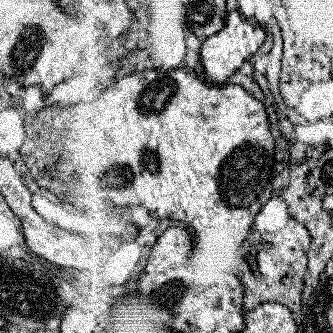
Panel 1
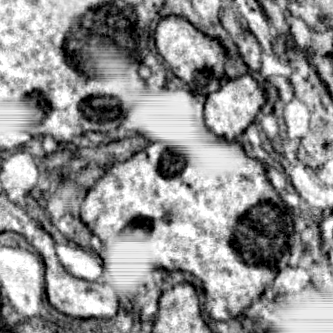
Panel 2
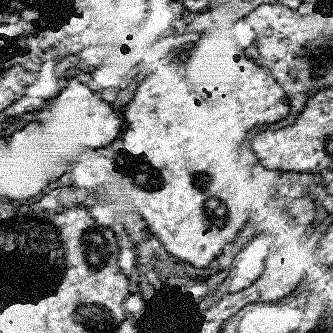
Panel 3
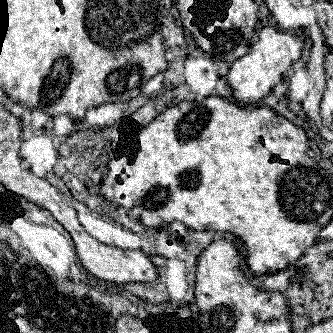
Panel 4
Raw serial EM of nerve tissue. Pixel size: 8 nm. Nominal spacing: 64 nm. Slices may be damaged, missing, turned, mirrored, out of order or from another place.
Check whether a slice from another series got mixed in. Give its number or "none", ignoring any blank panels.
none

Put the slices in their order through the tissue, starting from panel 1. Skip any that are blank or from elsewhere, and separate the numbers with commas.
1, 4, 3, 2

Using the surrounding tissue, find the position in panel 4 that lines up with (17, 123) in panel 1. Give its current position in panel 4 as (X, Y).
(51, 145)

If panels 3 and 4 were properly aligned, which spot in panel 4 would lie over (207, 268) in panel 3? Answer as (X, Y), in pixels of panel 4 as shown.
(97, 195)

